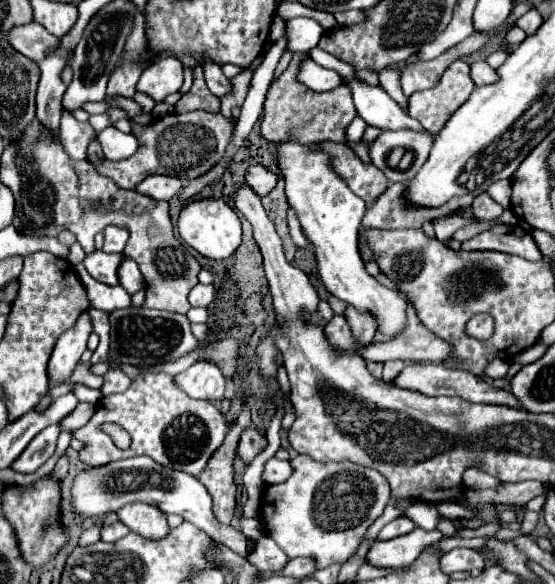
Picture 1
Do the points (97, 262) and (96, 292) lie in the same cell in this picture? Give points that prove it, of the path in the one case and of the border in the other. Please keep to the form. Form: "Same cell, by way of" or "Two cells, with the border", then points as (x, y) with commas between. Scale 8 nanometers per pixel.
Two cells, with the border (83, 263), (87, 272), (94, 276), (95, 280), (107, 284), (107, 286), (119, 285)

